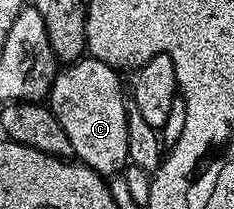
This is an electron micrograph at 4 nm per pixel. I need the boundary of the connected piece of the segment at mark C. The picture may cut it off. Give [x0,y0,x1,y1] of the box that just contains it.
[49,58,129,178]

